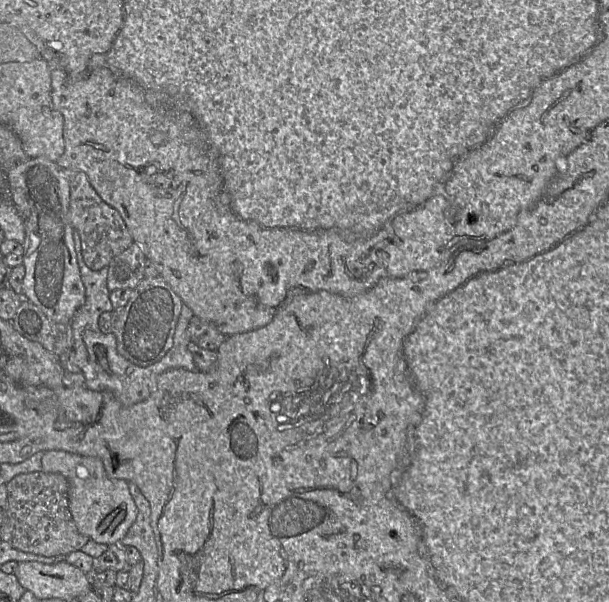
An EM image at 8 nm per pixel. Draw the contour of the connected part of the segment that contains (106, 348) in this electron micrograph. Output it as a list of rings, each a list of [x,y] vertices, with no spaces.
[[[76,229],[73,231],[73,240],[81,279],[85,286],[86,300],[73,316],[71,327],[76,364],[85,377],[86,388],[93,391],[109,391],[124,406],[132,406],[146,400],[156,390],[159,376],[167,370],[183,368],[189,371],[199,371],[188,349],[188,344],[191,342],[188,325],[194,314],[185,304],[183,304],[178,318],[173,345],[158,362],[141,367],[131,363],[118,353],[115,335],[113,333],[103,333],[98,325],[101,314],[111,312],[114,309],[109,298],[110,291],[107,288],[109,267],[91,270],[83,260],[81,239]]]

